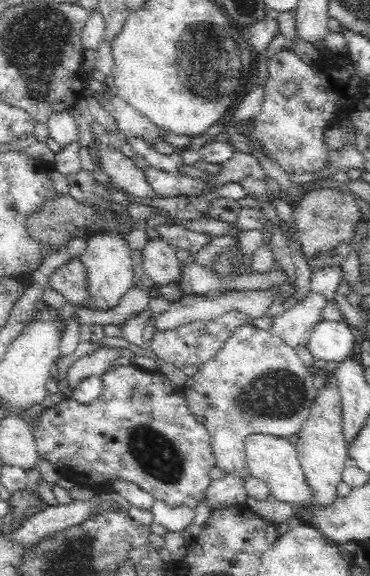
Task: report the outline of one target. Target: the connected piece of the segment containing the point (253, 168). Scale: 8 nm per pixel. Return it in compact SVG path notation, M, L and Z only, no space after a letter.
M236 150L234 156L222 165L222 170L213 176L211 184L222 185L226 182L235 182L236 179L245 176L264 177L266 176L262 165L249 153L244 150Z

